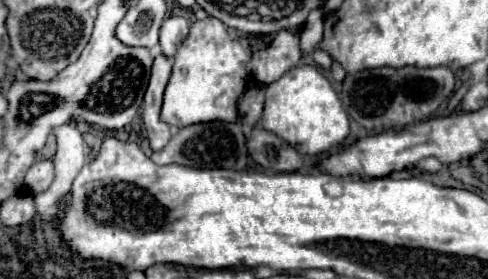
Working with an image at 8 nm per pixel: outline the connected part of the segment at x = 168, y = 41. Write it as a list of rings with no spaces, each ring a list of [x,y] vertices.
[[[168,17],[164,19],[162,23],[162,29],[160,29],[160,47],[162,47],[162,53],[166,57],[172,57],[178,47],[184,43],[184,39],[188,37],[188,21],[184,17]]]

